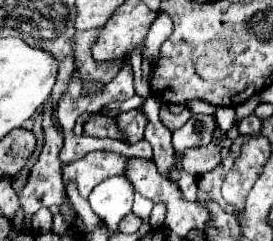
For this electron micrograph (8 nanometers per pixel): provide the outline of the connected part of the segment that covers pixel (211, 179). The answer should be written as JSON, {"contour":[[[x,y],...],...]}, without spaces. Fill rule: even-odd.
{"contour":[[[240,136],[231,145],[232,154],[228,158],[222,159],[221,163],[213,171],[205,173],[205,181],[199,181],[199,177],[197,177],[197,187],[199,187],[197,197],[199,199],[213,199],[213,201],[217,201],[227,213],[233,213],[235,209],[223,201],[221,187],[226,173],[231,169],[239,155],[240,146],[236,147],[236,145],[240,145]]]}

